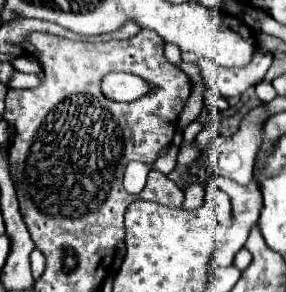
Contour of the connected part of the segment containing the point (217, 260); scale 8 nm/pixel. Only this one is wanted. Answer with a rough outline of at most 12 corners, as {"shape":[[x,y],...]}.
{"shape":[[213,181],[232,201],[232,225],[212,253],[210,271],[232,263],[258,221],[262,193],[256,181]]}

